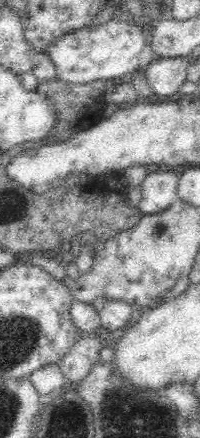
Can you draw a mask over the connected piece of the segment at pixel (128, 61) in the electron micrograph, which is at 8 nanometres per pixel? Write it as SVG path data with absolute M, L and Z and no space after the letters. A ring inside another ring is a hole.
M109 21L55 38L45 52L56 69L55 78L67 83L86 84L95 80L126 80L139 69L139 53L145 47L144 27L136 21Z

